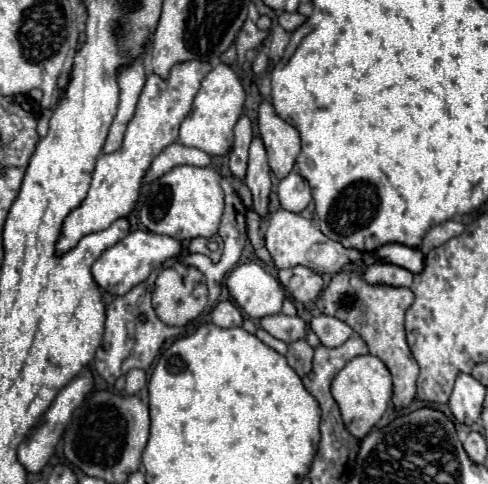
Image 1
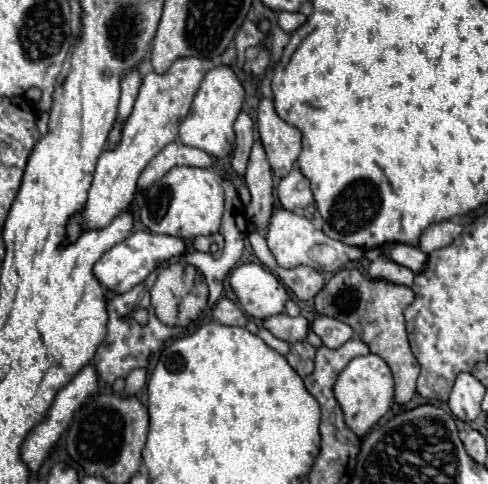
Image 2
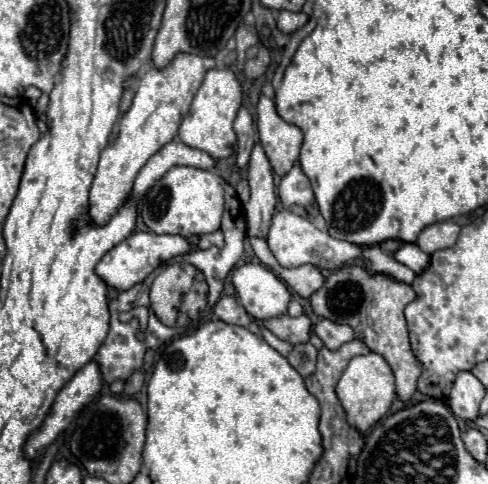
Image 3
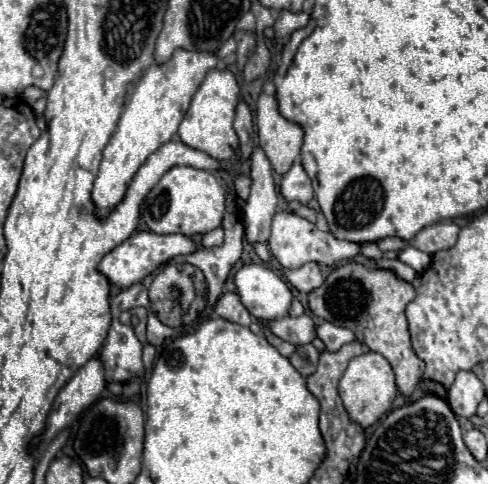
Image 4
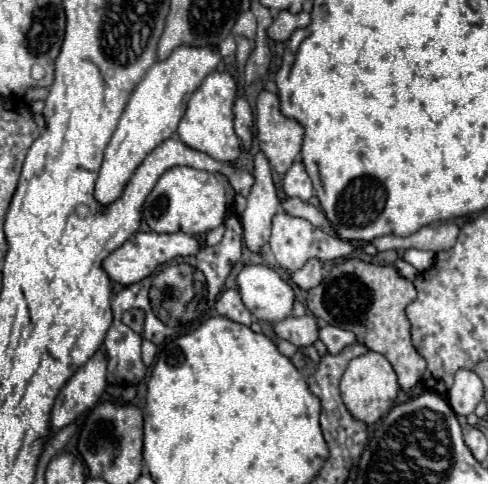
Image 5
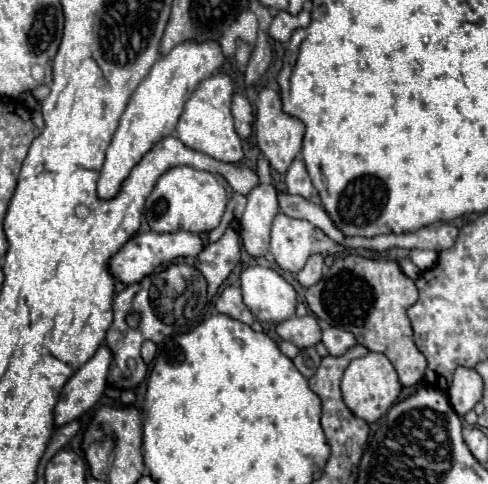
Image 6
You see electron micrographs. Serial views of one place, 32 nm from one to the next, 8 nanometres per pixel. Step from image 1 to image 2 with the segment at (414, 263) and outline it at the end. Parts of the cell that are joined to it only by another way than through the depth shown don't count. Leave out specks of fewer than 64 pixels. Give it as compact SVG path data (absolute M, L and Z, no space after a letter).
M394 244L392 248L386 248L382 246L380 248L382 254L388 252L388 258L400 266L406 266L410 268L414 274L416 272L422 272L424 268L424 260L426 260L426 254L418 248L418 246L408 246L408 244Z

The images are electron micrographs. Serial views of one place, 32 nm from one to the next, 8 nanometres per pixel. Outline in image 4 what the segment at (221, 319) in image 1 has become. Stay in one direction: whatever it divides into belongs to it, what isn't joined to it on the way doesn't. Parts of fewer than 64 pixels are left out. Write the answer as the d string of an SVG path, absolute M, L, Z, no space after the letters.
M222 294L220 300L216 302L216 314L228 322L240 324L240 326L250 326L252 316L250 312L240 304L238 294Z

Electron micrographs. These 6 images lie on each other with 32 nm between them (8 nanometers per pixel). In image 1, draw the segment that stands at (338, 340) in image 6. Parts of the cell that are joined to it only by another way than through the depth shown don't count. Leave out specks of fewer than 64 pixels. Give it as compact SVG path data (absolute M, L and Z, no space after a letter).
M320 314L320 316L312 318L310 320L310 330L328 348L338 348L340 344L344 344L354 334L354 330L348 324L344 324L338 318L330 318L326 314Z

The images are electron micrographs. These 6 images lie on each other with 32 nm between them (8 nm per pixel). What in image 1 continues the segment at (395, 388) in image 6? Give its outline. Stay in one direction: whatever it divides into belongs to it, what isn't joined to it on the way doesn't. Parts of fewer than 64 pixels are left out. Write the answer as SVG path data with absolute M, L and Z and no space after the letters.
M372 354L356 356L336 374L336 378L332 382L332 396L334 396L336 404L340 406L340 414L342 414L342 422L346 426L346 430L354 438L360 440L372 430L372 426L382 418L382 414L386 412L386 408L390 404L390 398L392 398L390 372L384 366L384 362Z

